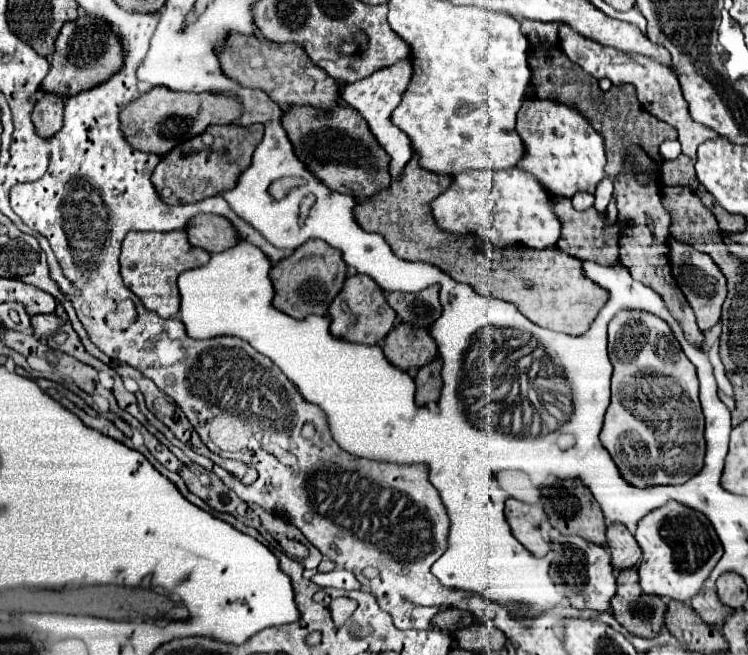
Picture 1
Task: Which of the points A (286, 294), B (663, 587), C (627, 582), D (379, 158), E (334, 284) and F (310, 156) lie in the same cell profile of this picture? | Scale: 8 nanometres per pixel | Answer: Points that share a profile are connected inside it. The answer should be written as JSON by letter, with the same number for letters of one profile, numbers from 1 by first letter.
{"A":1,"B":2,"C":3,"D":4,"E":1,"F":4}

